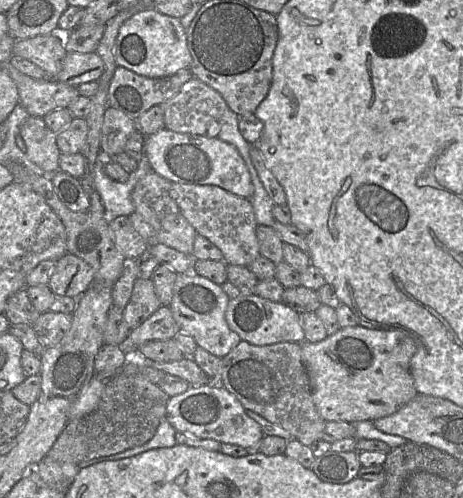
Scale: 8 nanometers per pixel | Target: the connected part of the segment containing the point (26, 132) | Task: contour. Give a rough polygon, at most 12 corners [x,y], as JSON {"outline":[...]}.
{"outline":[[28,116],[19,131],[26,155],[45,172],[59,170],[56,133]]}

